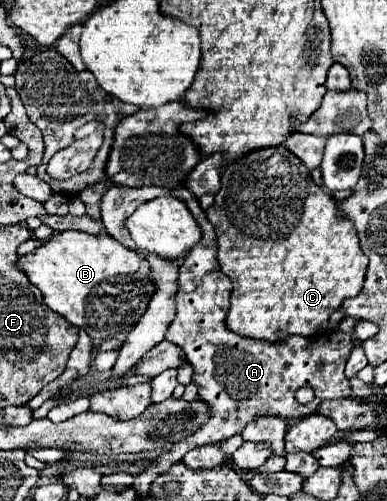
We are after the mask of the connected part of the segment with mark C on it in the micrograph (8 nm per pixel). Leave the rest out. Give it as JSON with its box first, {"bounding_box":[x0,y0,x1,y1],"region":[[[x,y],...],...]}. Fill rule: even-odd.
{"bounding_box":[207,145,367,341],"region":[[[285,145],[281,147],[265,147],[257,151],[249,151],[237,161],[231,161],[223,173],[221,173],[221,189],[215,195],[213,207],[207,209],[207,219],[213,223],[215,231],[219,231],[217,239],[217,259],[221,265],[221,271],[231,277],[233,291],[231,291],[231,309],[227,315],[227,327],[243,337],[253,339],[265,339],[265,341],[283,341],[285,335],[303,335],[303,337],[315,337],[328,330],[329,315],[343,303],[345,297],[355,297],[365,281],[365,269],[367,269],[367,257],[363,255],[357,239],[357,231],[349,219],[345,219],[339,213],[337,201],[323,191],[323,187],[315,185],[311,179],[311,171],[297,159]]]}

